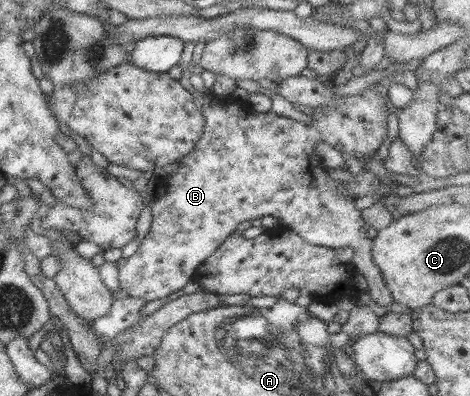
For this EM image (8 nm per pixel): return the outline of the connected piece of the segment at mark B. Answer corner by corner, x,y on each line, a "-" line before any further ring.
372,85
360,94
342,96
334,108
330,106
314,108
308,125
278,116
271,110
267,113
256,113
246,100
241,99
224,101
209,107
201,106
203,127
200,139
190,154
176,162
174,175
156,180
149,230
133,255
126,259
120,258
116,262
121,294
140,297
146,302
167,297
194,279
196,269
236,230
238,223
270,215
276,217
291,232
310,245
331,248
334,251
342,247
352,249
350,267
354,273
366,280
367,293
371,300
386,310
394,300
384,284
380,271
374,266
370,254
371,239
366,236
366,224
360,217
360,210
356,210
351,197
341,195
343,193
339,191
341,182
334,181
328,176
327,169
315,151
317,144
322,143
351,160
374,154
382,145
384,135
387,135
386,111
384,98

